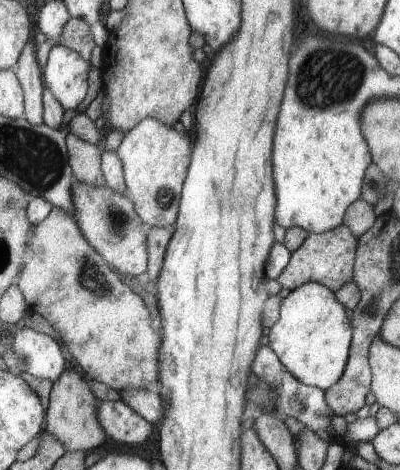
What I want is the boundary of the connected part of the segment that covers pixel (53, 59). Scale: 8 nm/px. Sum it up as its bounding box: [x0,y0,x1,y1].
[43,44,89,110]

